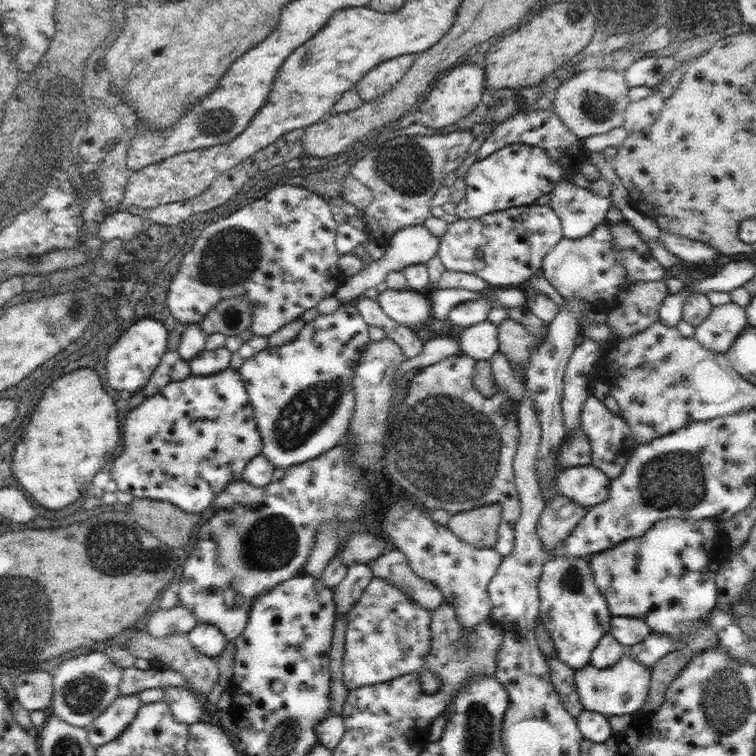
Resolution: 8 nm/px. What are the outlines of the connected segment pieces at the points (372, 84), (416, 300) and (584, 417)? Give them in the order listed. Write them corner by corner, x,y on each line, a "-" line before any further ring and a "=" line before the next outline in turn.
406,54
380,63
362,76
354,88
360,93
364,102
373,101
390,91
390,88
402,78
403,74
408,72
408,68
412,66
417,55
=
386,289
379,292
378,304
394,321
416,330
426,330
426,322
432,319
429,291
412,289
=
594,395
588,396
582,412
580,412
581,428
586,432
590,440
591,446
591,464
602,470
602,473
609,479
620,477
622,470
628,463
628,458
636,450
640,442
636,441
636,437
632,435
632,429
628,423
624,421
624,417
620,414
613,414
604,405
604,401
598,400

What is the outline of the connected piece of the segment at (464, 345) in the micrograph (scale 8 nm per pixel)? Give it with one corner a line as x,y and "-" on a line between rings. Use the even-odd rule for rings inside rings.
488,319
458,330
462,330
457,334
462,355
470,355
476,360
486,360
492,358
499,350
497,325

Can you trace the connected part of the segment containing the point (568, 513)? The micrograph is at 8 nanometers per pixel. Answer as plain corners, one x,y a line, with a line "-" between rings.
558,493
548,502
540,513
536,533
542,541
544,550
554,550
571,536
570,533
585,518
587,508

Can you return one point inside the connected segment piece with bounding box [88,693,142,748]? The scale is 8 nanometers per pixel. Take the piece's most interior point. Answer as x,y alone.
109,725

